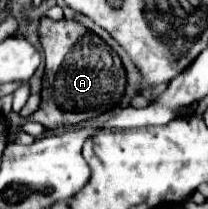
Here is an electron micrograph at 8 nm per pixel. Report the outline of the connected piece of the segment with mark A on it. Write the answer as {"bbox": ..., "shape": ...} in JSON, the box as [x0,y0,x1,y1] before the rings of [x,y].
{"bbox":[30,18,126,130],"shape":[[[42,18],[40,20],[40,42],[42,42],[44,56],[46,56],[46,72],[42,80],[42,102],[40,102],[40,108],[34,114],[30,114],[30,120],[40,122],[48,130],[56,130],[56,128],[80,124],[84,120],[92,120],[104,112],[110,112],[116,106],[116,102],[122,100],[124,90],[126,90],[124,64],[120,56],[98,34],[90,32],[76,20]]]}

